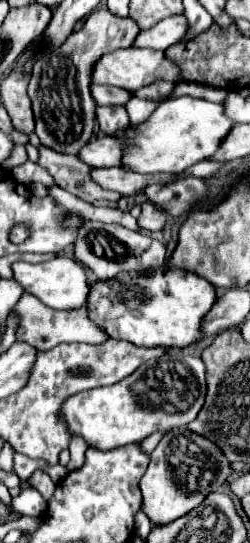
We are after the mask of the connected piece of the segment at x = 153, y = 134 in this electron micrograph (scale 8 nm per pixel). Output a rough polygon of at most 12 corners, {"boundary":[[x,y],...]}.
{"boundary":[[166,100],[114,134],[120,166],[178,174],[234,124],[220,104]]}

